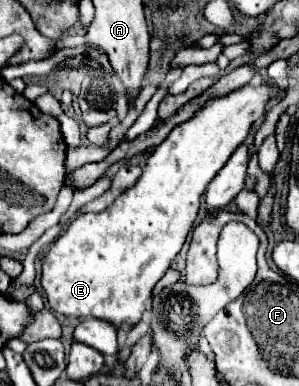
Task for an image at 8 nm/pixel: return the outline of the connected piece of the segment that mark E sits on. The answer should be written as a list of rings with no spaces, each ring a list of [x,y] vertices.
[[[272,80],[250,82],[226,96],[206,102],[190,120],[176,126],[168,138],[156,146],[154,154],[148,158],[144,174],[140,180],[128,188],[122,196],[116,198],[112,206],[98,214],[80,214],[64,234],[52,244],[50,252],[42,262],[42,288],[50,302],[50,308],[64,316],[74,318],[102,318],[116,328],[126,322],[128,326],[138,324],[144,310],[150,304],[150,294],[154,284],[170,268],[172,260],[180,252],[188,230],[200,208],[200,198],[206,192],[206,186],[218,174],[218,170],[228,162],[234,150],[244,144],[252,126],[266,114],[268,102],[282,96],[282,88]]]

